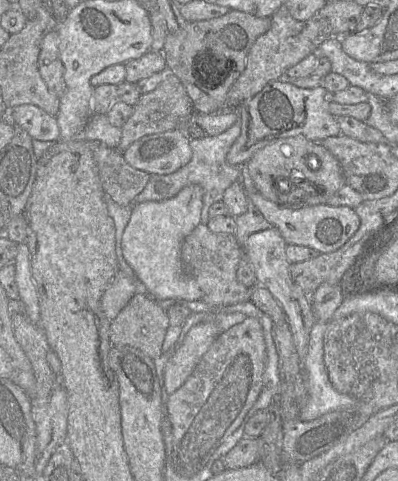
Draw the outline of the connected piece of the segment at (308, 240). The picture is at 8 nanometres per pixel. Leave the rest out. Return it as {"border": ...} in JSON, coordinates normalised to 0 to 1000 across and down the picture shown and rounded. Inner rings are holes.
{"border":[[[648,399],[623,405],[623,418],[704,482],[721,509],[774,514],[804,528],[849,520],[889,489],[905,468],[905,455],[889,435],[874,428],[802,424],[736,437],[673,418]]]}

